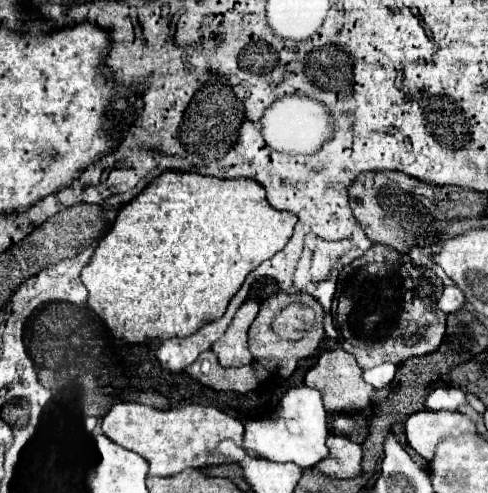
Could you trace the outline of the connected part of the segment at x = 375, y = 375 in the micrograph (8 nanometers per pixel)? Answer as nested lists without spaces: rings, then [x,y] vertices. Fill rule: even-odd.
[[[386,362],[386,364],[376,366],[376,368],[372,368],[372,370],[364,370],[362,376],[364,376],[364,380],[366,380],[368,384],[372,384],[374,388],[382,388],[382,386],[388,386],[388,384],[392,382],[394,372],[396,372],[396,366],[390,364],[390,362]]]

